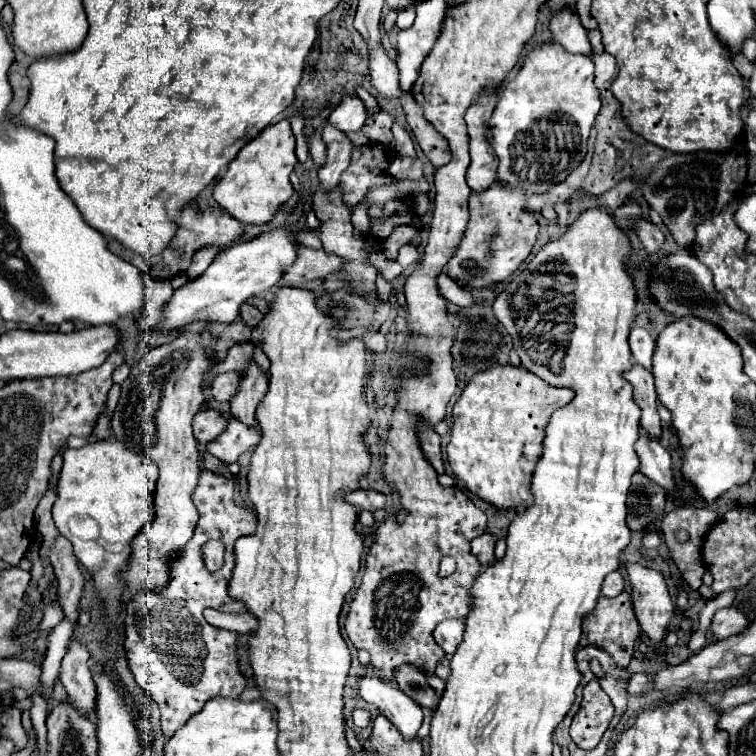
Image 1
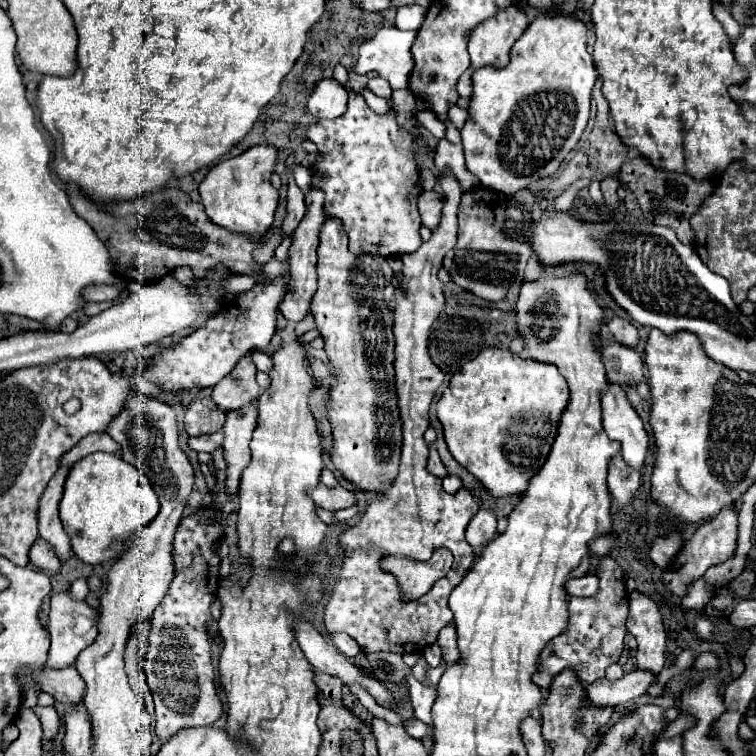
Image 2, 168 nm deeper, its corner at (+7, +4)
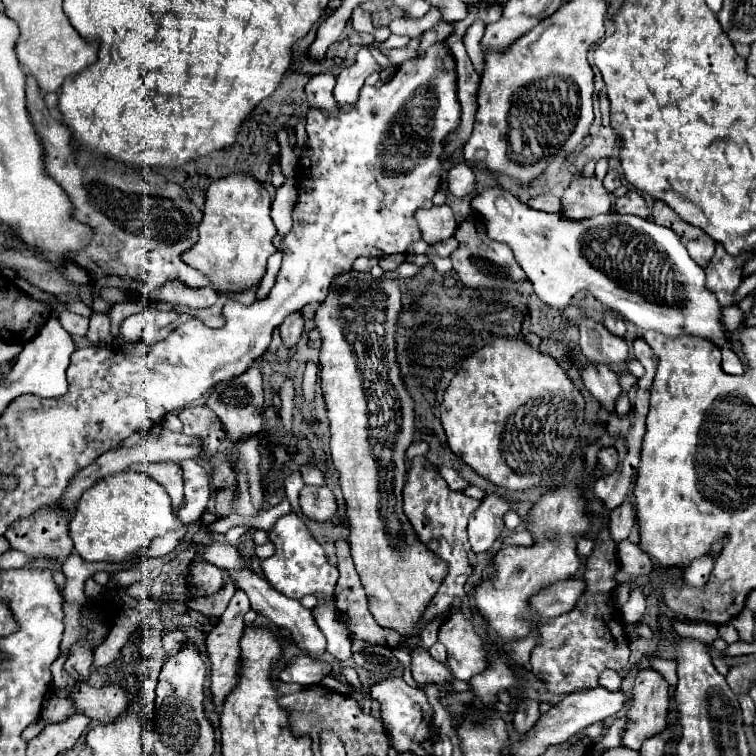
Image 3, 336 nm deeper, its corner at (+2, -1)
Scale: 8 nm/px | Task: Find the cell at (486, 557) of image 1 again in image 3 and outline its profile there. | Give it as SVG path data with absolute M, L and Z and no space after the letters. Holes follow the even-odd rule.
M490 492L484 496L476 512L470 516L468 536L474 554L486 552L496 546L496 540L504 532L504 514L510 510L508 500Z

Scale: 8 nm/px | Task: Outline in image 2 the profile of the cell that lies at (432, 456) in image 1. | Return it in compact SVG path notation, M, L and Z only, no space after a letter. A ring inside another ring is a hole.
M433 443L429 445L429 463L427 463L427 469L429 469L435 477L445 477L445 475L447 475L447 471L445 471L445 467L443 467L443 463L441 463L441 459L439 459L437 449L435 449Z

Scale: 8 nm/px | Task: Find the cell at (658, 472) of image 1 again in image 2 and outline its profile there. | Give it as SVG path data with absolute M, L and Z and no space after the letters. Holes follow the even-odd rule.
M611 385L609 391L601 395L601 405L603 427L611 439L623 445L625 463L633 469L643 469L649 451L649 437L641 417L635 413L621 387Z

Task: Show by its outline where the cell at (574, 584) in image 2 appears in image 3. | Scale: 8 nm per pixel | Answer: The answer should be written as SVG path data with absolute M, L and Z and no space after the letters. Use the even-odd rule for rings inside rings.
M580 578L558 580L558 582L542 588L542 592L536 592L530 598L530 606L534 608L538 618L560 616L574 608L574 604L582 592L584 592L584 582Z

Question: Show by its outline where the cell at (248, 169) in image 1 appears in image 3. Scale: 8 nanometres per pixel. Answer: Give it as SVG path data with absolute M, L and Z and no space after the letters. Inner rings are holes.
M248 174L214 180L206 192L198 240L182 254L182 260L208 276L218 294L238 294L258 286L266 274L266 260L276 252L272 244L276 226L270 218L270 206L272 200L266 188Z

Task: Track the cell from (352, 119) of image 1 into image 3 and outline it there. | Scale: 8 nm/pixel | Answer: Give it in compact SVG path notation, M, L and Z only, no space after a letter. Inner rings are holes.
M322 72L322 74L312 76L312 78L308 80L306 88L304 88L310 106L334 114L336 108L338 108L338 102L336 102L334 96L332 96L334 84L336 84L334 72Z

